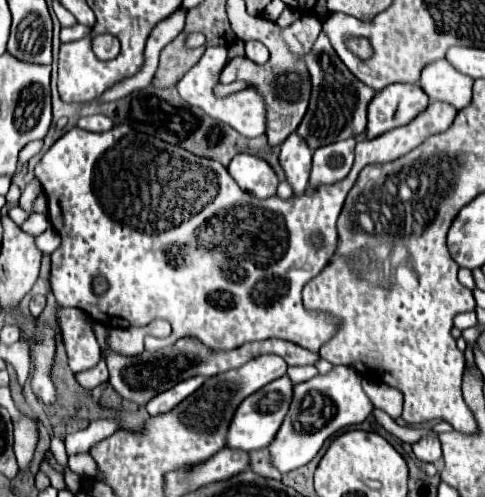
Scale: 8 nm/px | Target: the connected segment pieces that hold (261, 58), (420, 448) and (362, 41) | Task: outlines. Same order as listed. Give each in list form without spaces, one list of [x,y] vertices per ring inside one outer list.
[[[246,42],[246,56],[252,62],[264,64],[268,60],[268,48],[264,44],[260,44],[260,42]]]
[[[426,436],[422,438],[420,442],[412,444],[414,448],[414,454],[420,462],[430,462],[430,464],[436,464],[440,458],[442,458],[442,450],[440,450],[440,442],[436,436]]]
[[[358,38],[358,40],[350,40],[350,50],[354,54],[358,54],[360,58],[370,58],[372,54],[372,48],[370,48],[370,42],[366,38]]]

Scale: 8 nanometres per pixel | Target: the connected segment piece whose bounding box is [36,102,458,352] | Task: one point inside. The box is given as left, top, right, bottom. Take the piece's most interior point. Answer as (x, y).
(144, 218)

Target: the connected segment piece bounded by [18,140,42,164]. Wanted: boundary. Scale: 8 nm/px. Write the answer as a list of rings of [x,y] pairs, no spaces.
[[[36,140],[36,142],[30,142],[22,152],[20,152],[20,156],[18,156],[18,162],[20,164],[26,164],[32,156],[36,156],[38,152],[42,150],[42,140]]]

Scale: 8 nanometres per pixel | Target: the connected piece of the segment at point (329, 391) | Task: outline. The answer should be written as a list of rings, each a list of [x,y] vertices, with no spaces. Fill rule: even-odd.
[[[336,366],[334,372],[326,376],[318,374],[316,378],[294,386],[294,400],[290,404],[290,412],[286,414],[278,436],[274,438],[274,444],[270,444],[268,448],[272,454],[272,464],[282,474],[308,464],[330,436],[334,436],[342,428],[362,424],[372,414],[374,404],[362,390],[360,380],[362,378],[354,368]]]

